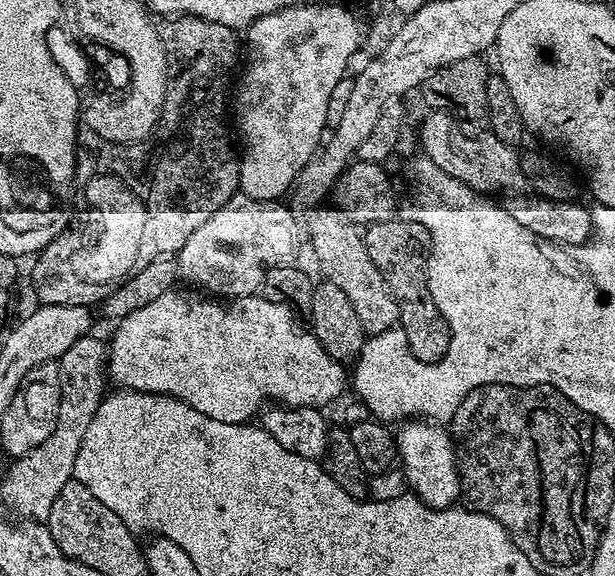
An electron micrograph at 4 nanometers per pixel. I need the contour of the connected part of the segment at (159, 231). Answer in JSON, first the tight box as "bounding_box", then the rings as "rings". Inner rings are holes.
{"bounding_box":[75,18,241,276],"rings":[[[174,18],[166,21],[163,26],[163,37],[165,39],[165,54],[170,60],[169,68],[169,89],[165,91],[165,106],[161,109],[161,121],[159,123],[159,132],[145,139],[143,142],[136,144],[122,144],[119,142],[108,142],[103,140],[103,136],[99,136],[84,122],[77,123],[77,168],[75,171],[75,186],[81,189],[82,199],[86,203],[101,202],[101,190],[103,190],[103,202],[107,202],[107,188],[109,186],[127,186],[131,192],[127,192],[137,206],[143,212],[143,238],[139,238],[139,246],[135,252],[135,268],[131,264],[131,276],[135,276],[135,272],[143,272],[143,268],[147,268],[147,264],[151,264],[151,260],[156,258],[167,258],[176,256],[183,248],[183,244],[187,244],[188,238],[199,228],[203,228],[203,224],[207,224],[207,220],[211,220],[211,216],[215,216],[215,212],[219,212],[219,208],[223,208],[223,204],[227,204],[227,200],[231,200],[233,195],[238,193],[241,181],[239,180],[239,172],[241,171],[241,163],[239,161],[238,151],[233,151],[229,144],[229,132],[225,128],[225,110],[227,114],[227,94],[225,98],[225,89],[229,86],[229,77],[233,74],[233,69],[238,69],[239,58],[237,62],[237,38],[238,31],[227,28],[223,24],[215,24],[211,20],[203,20],[202,18]]]}

